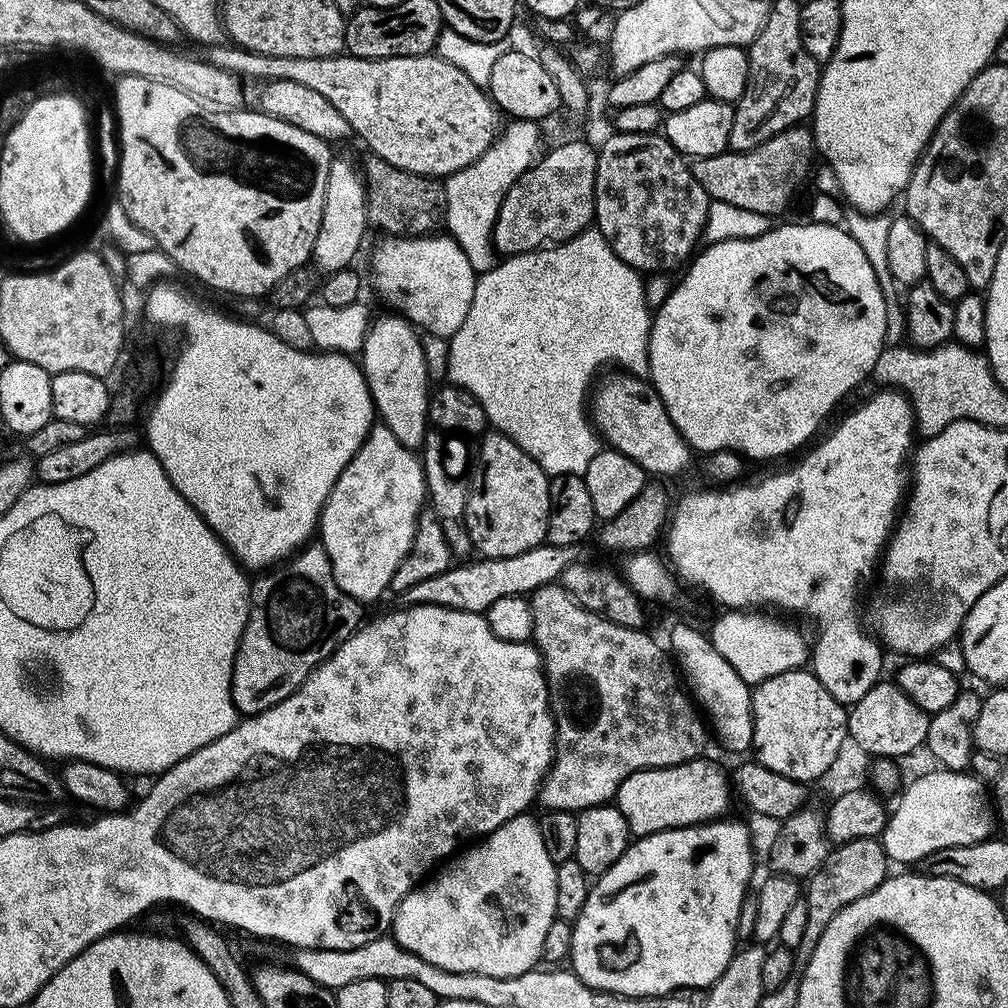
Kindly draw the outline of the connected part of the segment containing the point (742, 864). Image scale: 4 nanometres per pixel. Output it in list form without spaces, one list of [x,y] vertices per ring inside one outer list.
[[[732,819],[709,820],[706,824],[692,824],[689,828],[668,828],[664,832],[633,839],[622,858],[618,858],[610,870],[595,877],[588,890],[586,906],[582,906],[582,914],[572,925],[572,971],[582,983],[589,984],[598,992],[611,992],[617,996],[664,996],[679,988],[707,989],[724,973],[732,953],[738,948],[736,927],[739,911],[752,880],[752,836],[746,825]]]

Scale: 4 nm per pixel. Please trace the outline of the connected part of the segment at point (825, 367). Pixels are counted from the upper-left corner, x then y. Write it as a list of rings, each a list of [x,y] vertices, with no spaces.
[[[823,222],[807,223],[784,224],[781,228],[772,226],[753,240],[727,240],[708,244],[705,252],[701,251],[687,265],[688,273],[678,280],[666,302],[655,309],[652,333],[648,339],[650,383],[662,398],[666,414],[670,414],[670,422],[674,422],[689,448],[697,453],[734,452],[749,461],[776,460],[791,452],[799,453],[817,435],[815,432],[819,430],[820,423],[839,406],[840,399],[850,395],[864,379],[868,380],[872,375],[872,367],[885,346],[886,330],[886,306],[882,302],[878,278],[874,278],[874,270],[870,270],[870,262],[866,262],[862,246],[858,246],[858,242],[854,242],[854,238],[843,227],[835,228]]]

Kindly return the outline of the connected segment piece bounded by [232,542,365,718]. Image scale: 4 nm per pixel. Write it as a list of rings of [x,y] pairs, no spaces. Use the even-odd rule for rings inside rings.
[[[319,542],[309,543],[295,556],[257,576],[260,577],[250,584],[248,621],[232,667],[232,701],[237,713],[244,718],[257,716],[259,712],[270,710],[270,706],[290,698],[290,694],[300,689],[302,682],[306,682],[306,678],[323,660],[329,660],[336,653],[336,647],[343,640],[353,636],[365,619],[360,609],[363,608],[361,601],[350,598],[350,594],[338,586],[330,558]]]

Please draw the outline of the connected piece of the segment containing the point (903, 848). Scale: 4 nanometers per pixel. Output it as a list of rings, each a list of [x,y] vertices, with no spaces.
[[[933,769],[920,775],[906,790],[901,791],[903,794],[889,815],[880,841],[891,863],[910,866],[919,863],[934,850],[952,845],[976,845],[993,835],[996,816],[984,782],[965,771]]]

